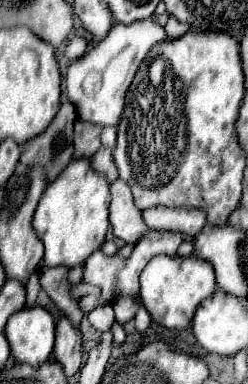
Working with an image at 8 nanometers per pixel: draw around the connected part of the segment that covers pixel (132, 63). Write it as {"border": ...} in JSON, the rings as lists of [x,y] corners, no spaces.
{"border":[[[151,17],[133,21],[129,25],[115,23],[103,41],[99,41],[81,59],[73,61],[67,71],[67,95],[77,107],[79,119],[85,123],[97,123],[101,127],[117,125],[125,107],[125,93],[141,61],[155,43],[165,39],[167,39],[165,29],[157,25]]]}

